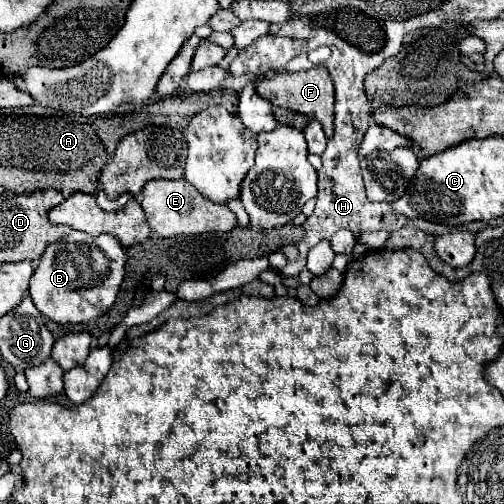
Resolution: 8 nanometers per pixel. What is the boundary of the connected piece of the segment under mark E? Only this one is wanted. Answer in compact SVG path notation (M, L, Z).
M186 179L180 181L148 181L142 189L142 209L146 213L148 225L160 235L160 237L174 237L174 235L198 235L208 231L230 231L236 225L234 213L228 209L228 205L216 205L208 199L204 199L196 187L192 187Z

